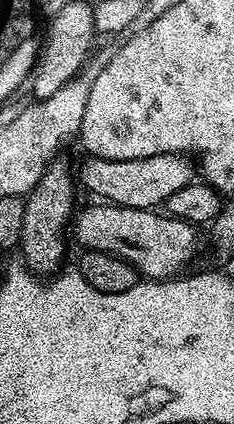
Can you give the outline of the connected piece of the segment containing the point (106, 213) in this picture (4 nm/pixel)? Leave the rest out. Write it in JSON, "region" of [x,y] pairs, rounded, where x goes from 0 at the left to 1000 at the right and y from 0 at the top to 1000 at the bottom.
{"region":[[[410,483],[427,486],[376,486],[321,507],[316,538],[325,533],[325,561],[346,571],[346,583],[504,604],[632,660],[735,660],[808,634],[799,627],[838,599],[842,535],[825,526],[739,514],[722,502],[671,500],[662,493]]]}

